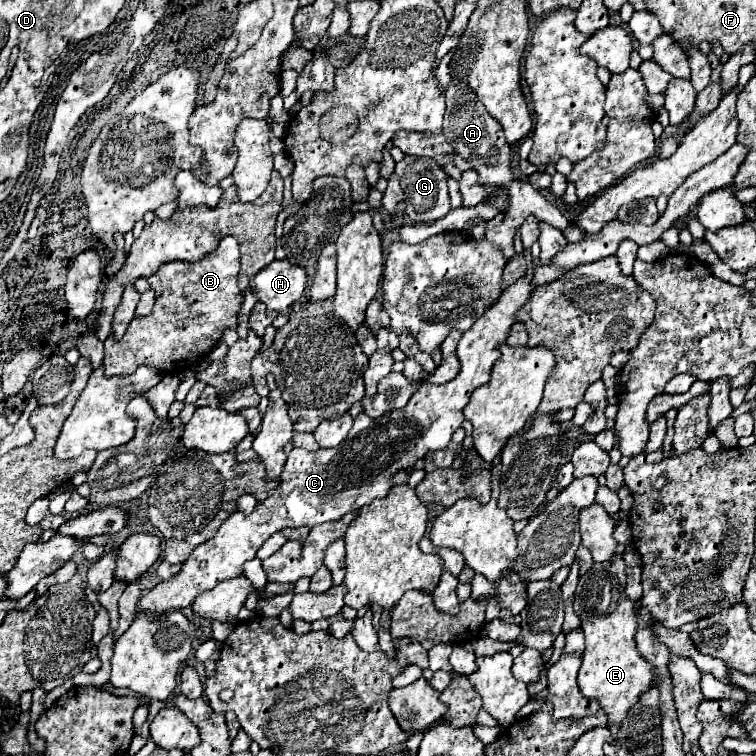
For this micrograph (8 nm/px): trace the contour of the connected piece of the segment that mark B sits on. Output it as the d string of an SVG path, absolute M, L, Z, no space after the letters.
M224 237L212 253L196 263L170 261L148 277L156 291L156 303L148 317L134 317L120 341L104 343L104 371L108 377L132 375L140 365L160 371L174 371L182 363L190 363L220 341L226 327L236 329L243 294L236 285L240 269L240 251L234 237Z

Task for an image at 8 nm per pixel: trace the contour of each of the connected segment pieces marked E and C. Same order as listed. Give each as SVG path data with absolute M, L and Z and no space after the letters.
M616 555L612 563L594 563L592 569L578 579L574 595L574 611L582 619L582 631L586 635L586 651L582 655L578 687L586 699L598 701L602 711L608 715L608 729L612 739L616 739L626 711L654 681L648 663L644 663L636 651L636 611L634 601L624 595L624 587L624 561L620 555Z
M532 273L512 283L500 295L500 299L468 331L464 331L456 349L462 367L452 381L440 387L424 381L404 409L390 411L378 419L370 419L368 415L360 413L340 447L316 451L292 449L280 475L280 487L268 499L260 501L250 515L240 511L232 513L212 539L192 551L192 557L182 563L182 569L172 579L158 583L154 589L140 597L138 611L162 615L170 609L184 609L192 605L196 595L210 591L226 579L238 577L242 573L242 565L254 559L260 545L276 531L302 525L316 527L326 521L336 521L346 513L352 513L372 503L374 499L388 495L392 487L390 477L396 471L412 467L428 451L444 449L450 443L454 431L462 427L462 409L468 405L474 389L488 383L492 365L500 357L500 353L494 349L506 341L510 327L516 323L516 311L528 301L532 293L530 281Z

